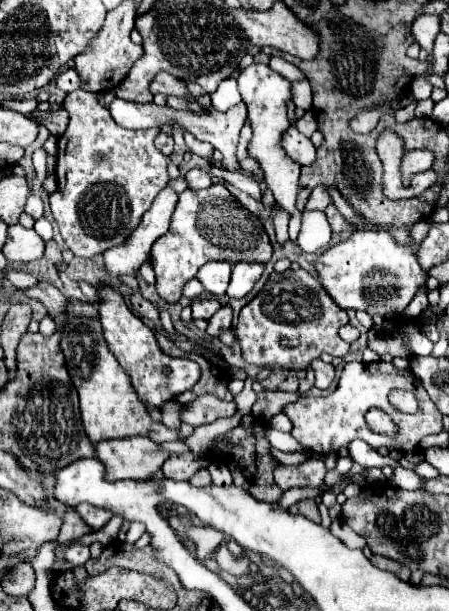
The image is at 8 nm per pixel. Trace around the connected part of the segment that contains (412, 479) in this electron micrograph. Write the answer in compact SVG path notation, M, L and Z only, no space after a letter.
M395 462L395 466L393 466L393 476L391 476L389 480L391 480L393 486L405 488L405 490L417 490L417 488L421 488L421 482L423 482L421 476L417 476L413 470L403 468L403 466L397 464L397 462Z

